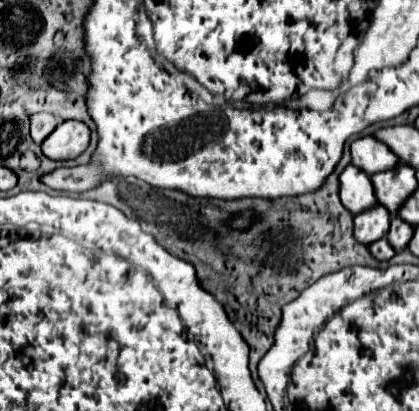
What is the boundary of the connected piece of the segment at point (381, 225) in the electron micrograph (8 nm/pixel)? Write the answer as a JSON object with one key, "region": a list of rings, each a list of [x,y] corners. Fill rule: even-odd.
{"region":[[[380,204],[354,218],[354,236],[366,246],[384,238],[388,228],[390,228],[390,214]]]}

